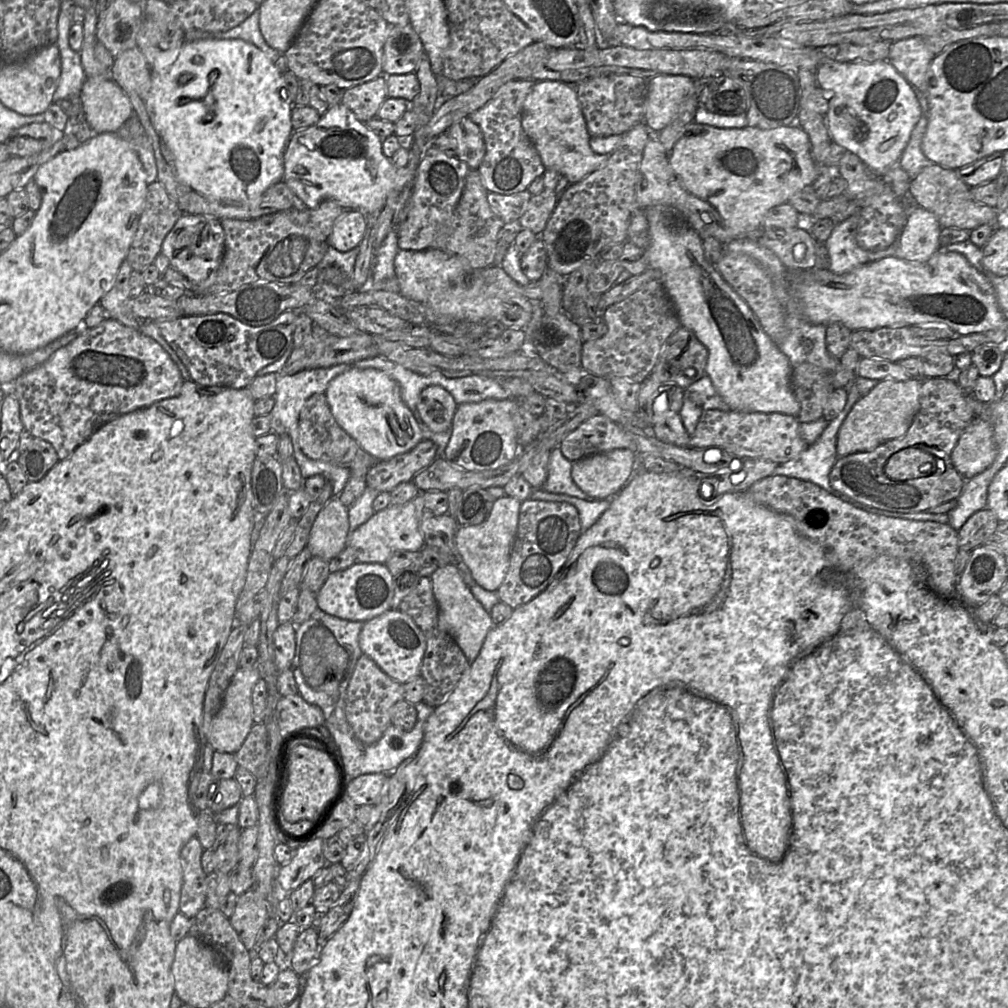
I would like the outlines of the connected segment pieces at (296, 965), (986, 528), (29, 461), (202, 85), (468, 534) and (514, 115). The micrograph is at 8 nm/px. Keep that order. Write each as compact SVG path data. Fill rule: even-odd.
M312 926L301 931L287 959L287 965L299 976L306 974L319 959L322 944L318 929Z
M988 507L975 512L958 531L959 549L973 550L983 545L996 532L999 523Z
M35 437L31 445L15 457L28 482L38 482L60 461L55 448L44 439Z
M202 39L192 42L185 42L181 47L176 61L165 74L155 73L151 70L151 94L153 97L155 128L173 155L174 166L178 178L183 183L191 187L192 190L204 195L211 200L246 203L258 200L272 185L283 181L284 152L289 143L289 139L294 132L291 123L292 103L290 103L285 96L282 73L265 55L265 53L255 45L240 39ZM212 70L218 71L219 74L217 80L211 86L210 91L214 100L210 116L207 117L209 111L203 102L203 99L209 91L209 73ZM183 74L190 74L192 77L186 83L180 84L179 78Z
M506 496L496 499L487 519L479 525L460 526L455 544L476 583L488 591L497 591L510 565L510 555L516 540L522 502Z
M534 80L507 82L486 105L468 116L483 133L485 155L478 172L488 192L504 195L523 193L535 178L545 172L546 168L521 123L524 101L535 82Z

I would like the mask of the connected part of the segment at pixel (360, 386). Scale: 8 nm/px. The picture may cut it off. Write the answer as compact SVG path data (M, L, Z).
M352 368L335 377L324 394L337 423L376 461L408 452L423 439L412 411L401 398L399 385L380 370Z

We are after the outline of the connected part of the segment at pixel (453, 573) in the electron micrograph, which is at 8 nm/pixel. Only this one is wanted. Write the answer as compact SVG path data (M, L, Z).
M448 564L439 567L429 578L439 607L439 629L455 640L469 663L472 663L477 658L487 634L495 626L490 614L474 597L455 566Z

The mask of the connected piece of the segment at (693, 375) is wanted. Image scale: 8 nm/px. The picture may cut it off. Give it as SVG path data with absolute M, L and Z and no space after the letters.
M680 326L665 342L650 375L667 390L667 385L677 385L683 390L706 374L708 351L695 334Z

